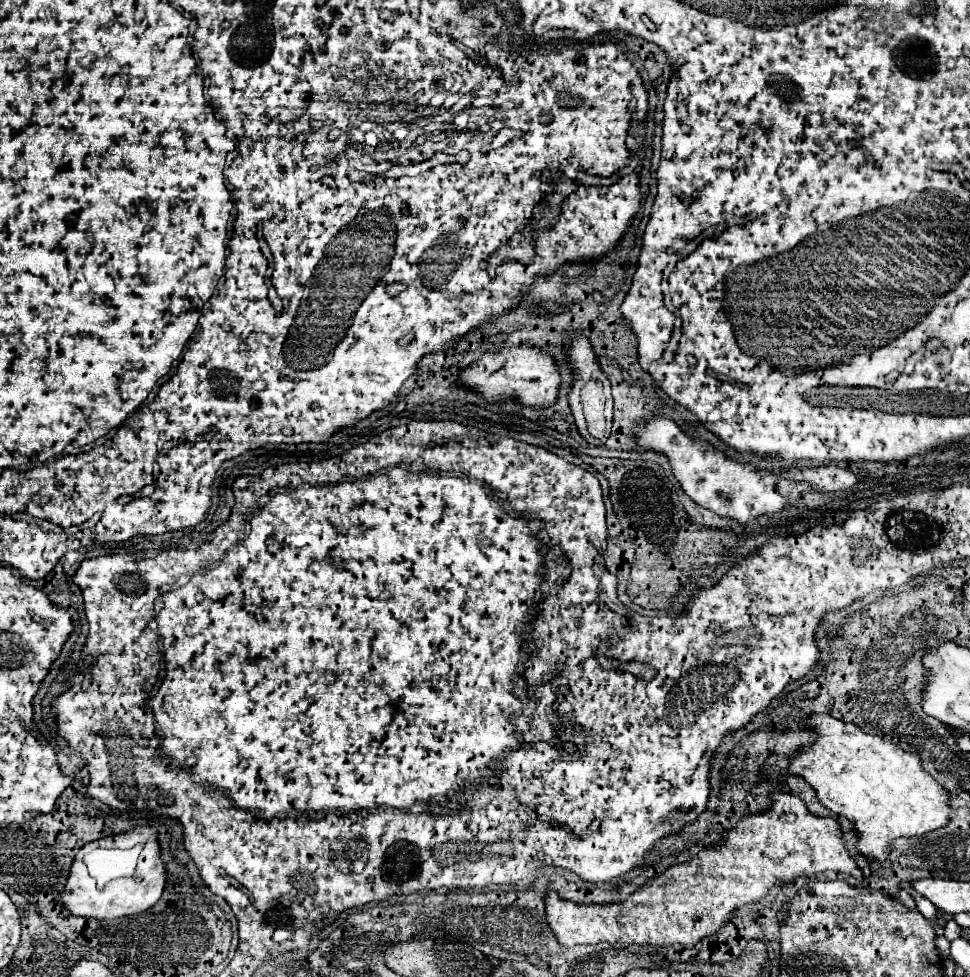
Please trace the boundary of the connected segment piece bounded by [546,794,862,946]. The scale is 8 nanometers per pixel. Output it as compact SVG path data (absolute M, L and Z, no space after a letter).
M774 794L772 810L744 818L736 828L724 834L724 838L706 850L700 850L696 858L684 864L676 864L662 872L660 876L648 880L644 888L634 892L620 904L606 906L578 906L568 900L560 900L556 892L548 892L546 896L546 918L550 928L556 932L558 942L564 946L576 944L598 944L610 942L616 938L620 944L640 944L640 946L696 946L698 940L712 936L718 928L726 926L734 914L752 902L760 902L776 884L790 884L798 876L814 876L818 872L840 872L850 874L856 880L862 880L862 872L856 866L850 850L844 844L842 828L832 818L820 818L808 812L806 804L792 794Z

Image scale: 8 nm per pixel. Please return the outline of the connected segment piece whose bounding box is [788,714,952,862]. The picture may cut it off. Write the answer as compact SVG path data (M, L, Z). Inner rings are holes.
M814 714L806 726L814 728L820 738L800 750L788 772L812 784L826 808L854 822L860 838L858 850L864 858L884 862L894 840L922 836L950 822L952 794L922 770L916 754L908 754L890 740L866 734L856 724L846 724L830 714Z

